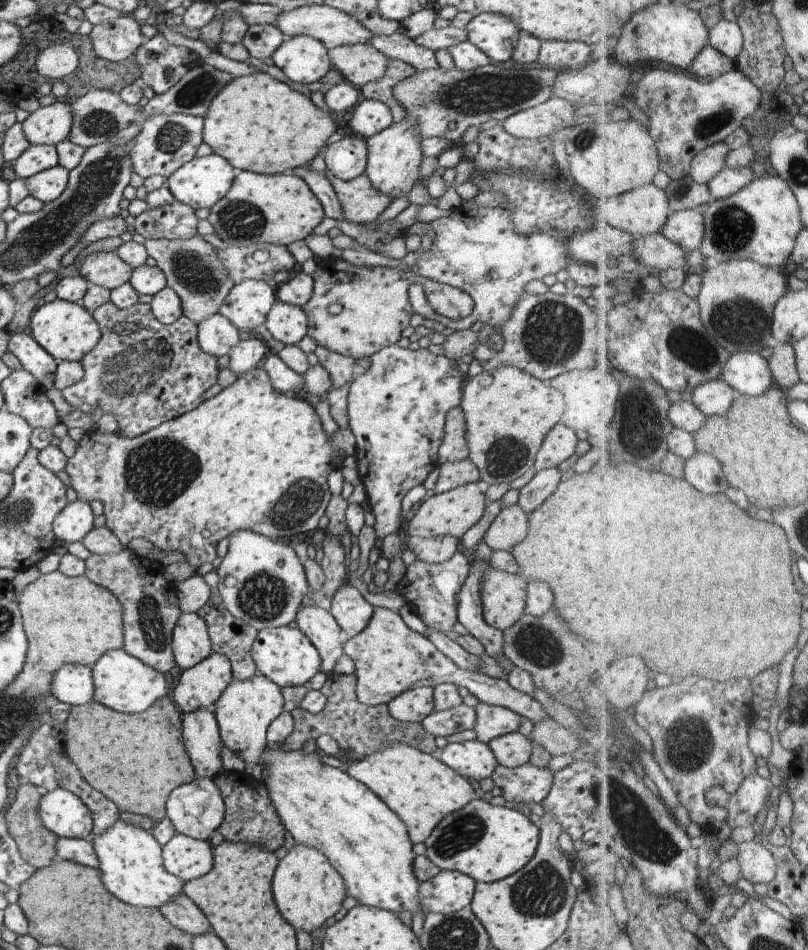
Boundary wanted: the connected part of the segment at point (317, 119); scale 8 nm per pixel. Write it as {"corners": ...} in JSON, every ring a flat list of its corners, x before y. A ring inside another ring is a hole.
{"corners":[[264,72,234,77,212,99,203,119,203,142,208,144,214,153,228,160,233,167,266,175,286,174,286,170,293,171,295,168,308,166,326,145,326,140,337,132,329,112,322,111,310,97,293,90,284,80]]}

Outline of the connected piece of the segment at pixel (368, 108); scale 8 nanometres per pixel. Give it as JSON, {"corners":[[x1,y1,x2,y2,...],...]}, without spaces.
{"corners":[[362,97,352,108,352,118,349,121,351,133,367,140,382,132,394,121,390,111,390,107,384,102]]}

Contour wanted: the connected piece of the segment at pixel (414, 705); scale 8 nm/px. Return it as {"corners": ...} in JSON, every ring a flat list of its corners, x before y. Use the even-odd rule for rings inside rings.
{"corners":[[433,687,408,689,387,704,389,713,399,721,421,723,434,712,433,696]]}

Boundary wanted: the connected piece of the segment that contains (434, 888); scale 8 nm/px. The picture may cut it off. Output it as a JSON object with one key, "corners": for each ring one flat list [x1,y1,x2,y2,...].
{"corners":[[440,871,430,880,420,883,420,906,424,914,452,914,470,907,476,881,458,871]]}

